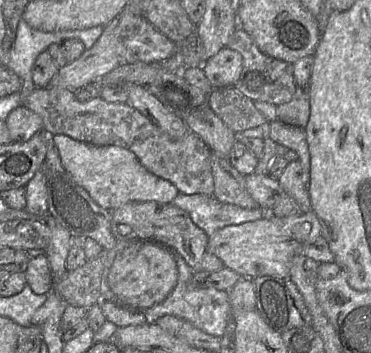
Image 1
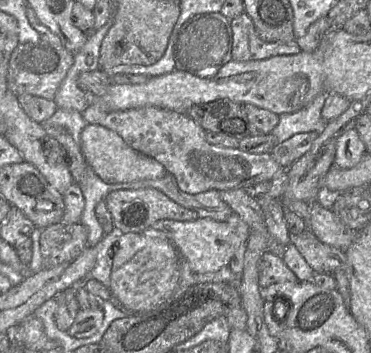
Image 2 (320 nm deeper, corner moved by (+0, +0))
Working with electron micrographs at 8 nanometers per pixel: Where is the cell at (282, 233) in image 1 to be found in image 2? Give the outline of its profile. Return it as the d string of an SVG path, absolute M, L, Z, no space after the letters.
M201 217L192 221L163 219L154 223L150 228L164 233L171 240L193 273L216 272L228 266L233 256L234 249L231 243L233 230L226 221Z

